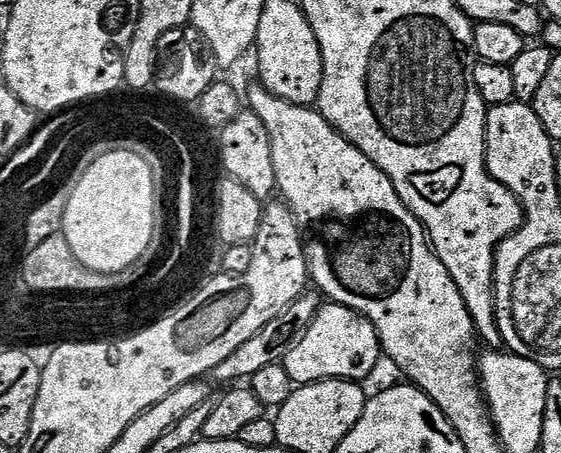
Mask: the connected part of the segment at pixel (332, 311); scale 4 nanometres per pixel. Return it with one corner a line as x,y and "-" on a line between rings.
327,302
320,307
309,330
305,330
301,342
297,342
297,346
293,346
293,350
289,350
289,354
281,363
285,366
292,385
302,386
316,384
322,380
366,381
366,376
378,366
379,360
381,361
379,335
373,325
359,312
354,312
352,308

